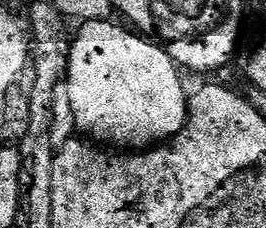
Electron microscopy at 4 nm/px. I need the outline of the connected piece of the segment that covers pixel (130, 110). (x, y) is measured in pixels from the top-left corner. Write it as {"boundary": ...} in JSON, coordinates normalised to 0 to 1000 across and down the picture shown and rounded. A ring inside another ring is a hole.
{"boundary":[[[350,92],[308,105],[297,140],[274,154],[244,333],[259,461],[274,461],[274,513],[301,596],[372,636],[436,627],[447,654],[553,654],[602,618],[647,610],[703,539],[711,399],[688,386],[677,298],[594,184],[462,118],[444,118],[432,92]]]}

